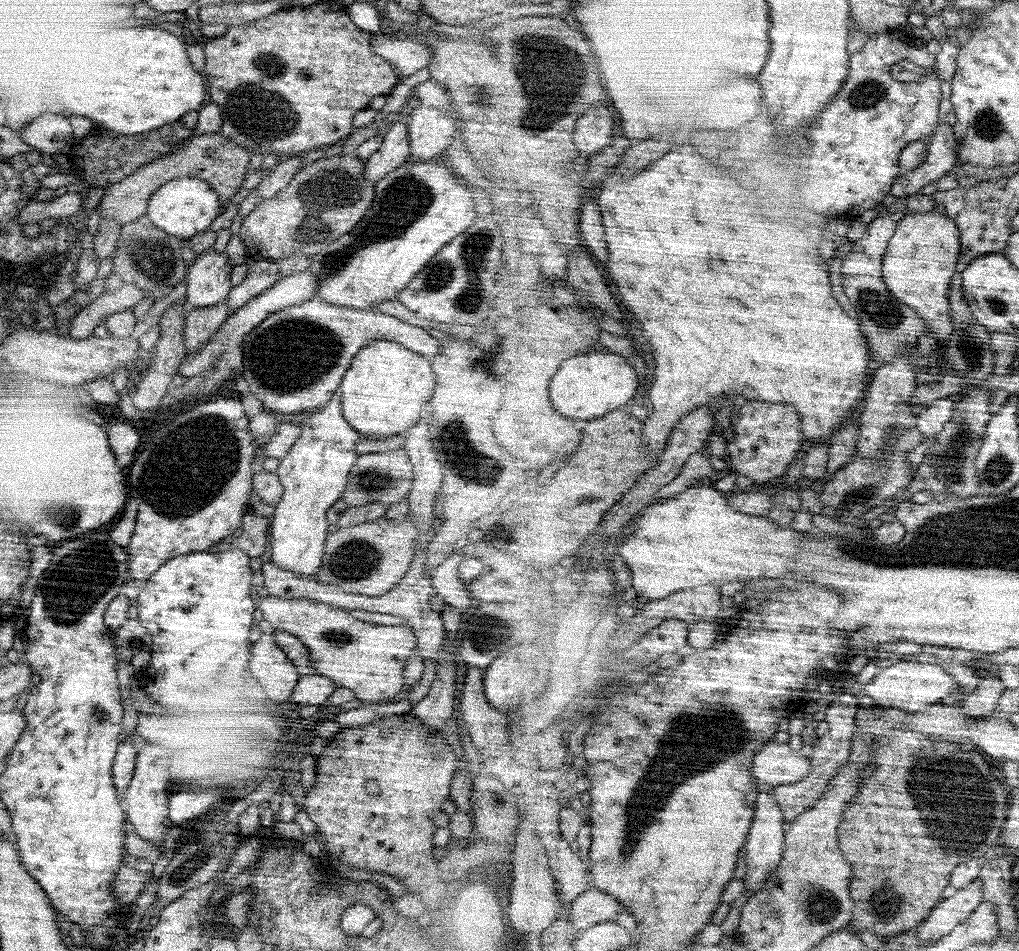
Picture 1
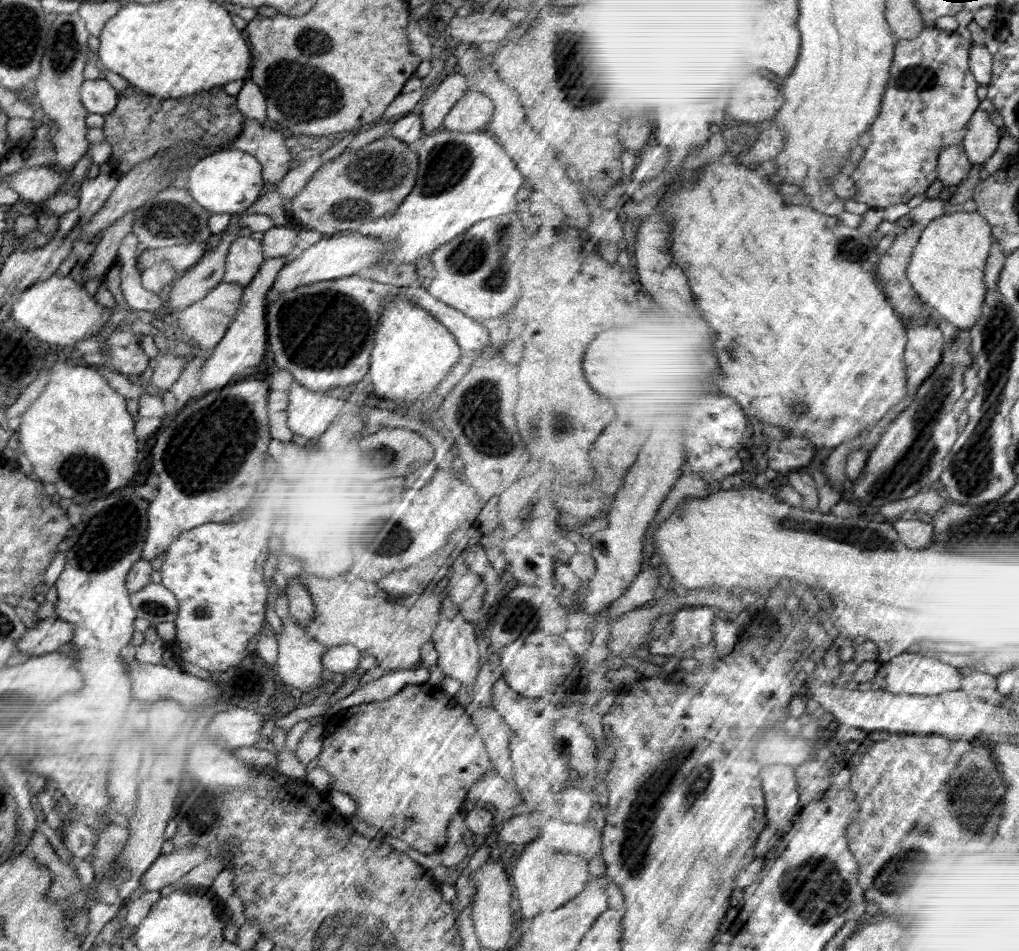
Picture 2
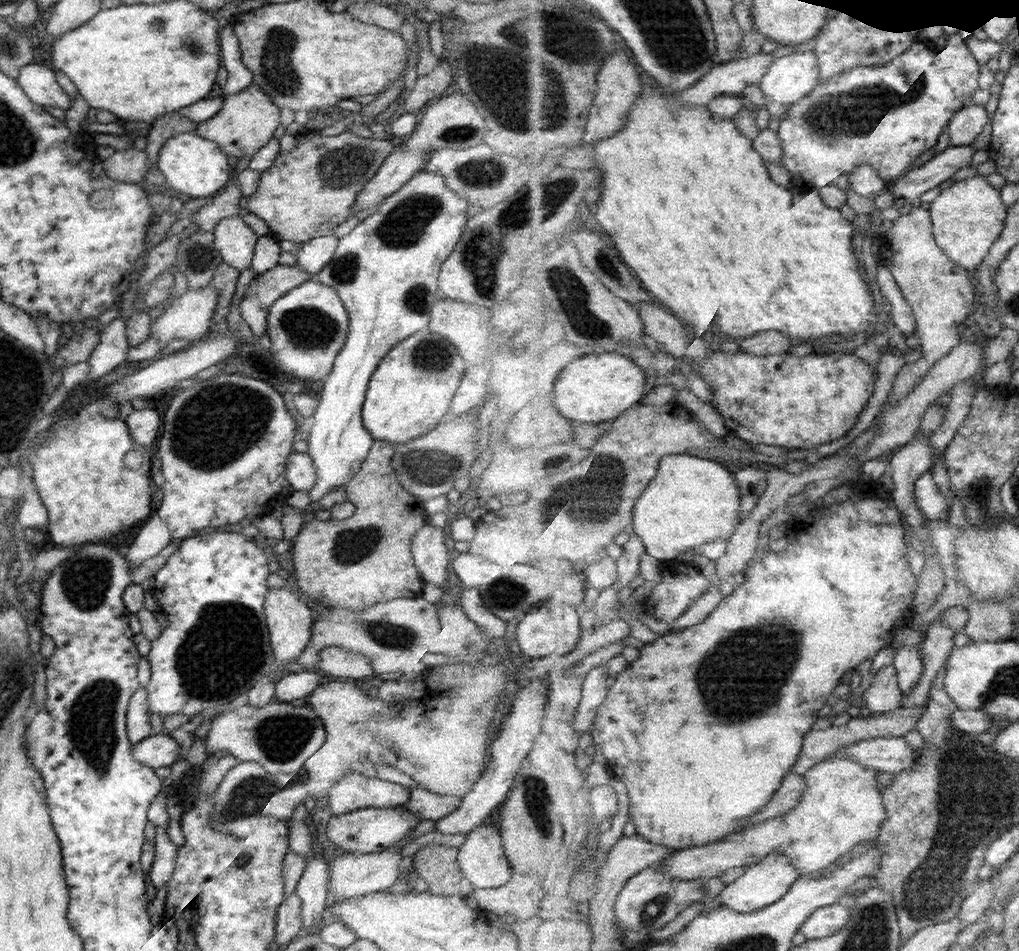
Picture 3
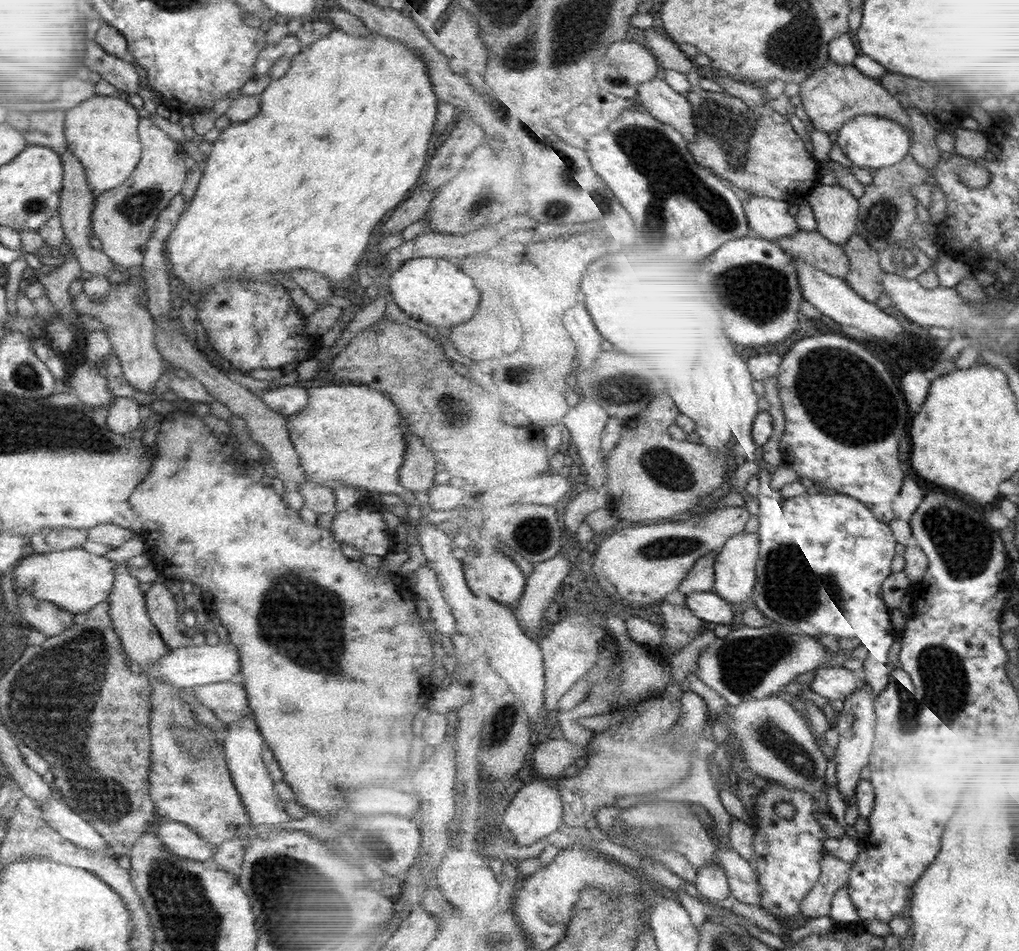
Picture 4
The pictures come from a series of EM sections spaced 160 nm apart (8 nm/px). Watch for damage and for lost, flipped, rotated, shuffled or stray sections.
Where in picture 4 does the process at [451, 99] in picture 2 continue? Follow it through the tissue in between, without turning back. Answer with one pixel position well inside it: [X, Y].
[657, 99]

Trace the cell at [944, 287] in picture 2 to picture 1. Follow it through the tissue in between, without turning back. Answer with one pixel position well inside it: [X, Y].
[922, 261]

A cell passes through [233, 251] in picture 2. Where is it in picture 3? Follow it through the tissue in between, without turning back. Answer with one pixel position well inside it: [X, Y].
[236, 243]

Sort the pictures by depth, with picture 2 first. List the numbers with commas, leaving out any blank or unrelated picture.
2, 1, 4, 3

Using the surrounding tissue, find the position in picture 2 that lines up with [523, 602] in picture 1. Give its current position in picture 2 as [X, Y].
[545, 582]

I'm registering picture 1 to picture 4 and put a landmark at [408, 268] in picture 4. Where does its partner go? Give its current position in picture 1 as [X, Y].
[613, 367]

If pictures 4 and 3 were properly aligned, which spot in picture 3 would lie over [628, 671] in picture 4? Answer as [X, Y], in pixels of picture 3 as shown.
[407, 726]

